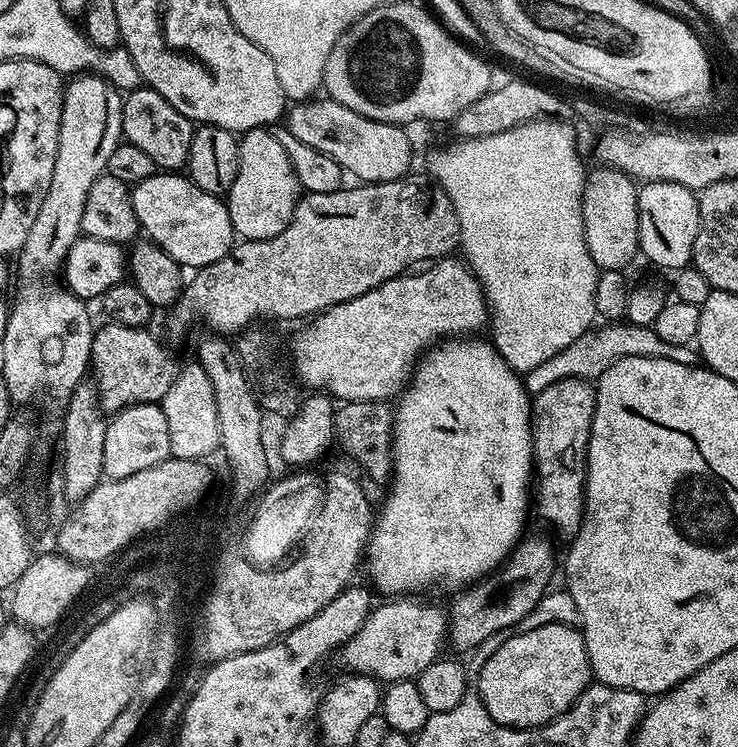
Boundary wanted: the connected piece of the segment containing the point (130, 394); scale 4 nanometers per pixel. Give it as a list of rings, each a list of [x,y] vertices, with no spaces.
[[[111,322],[95,329],[92,337],[92,358],[90,361],[91,371],[96,371],[94,383],[96,393],[100,396],[100,406],[105,413],[115,414],[129,408],[131,404],[160,404],[163,396],[174,385],[174,380],[181,370],[181,365],[176,364],[176,356],[155,336],[148,332],[147,327],[131,328]]]

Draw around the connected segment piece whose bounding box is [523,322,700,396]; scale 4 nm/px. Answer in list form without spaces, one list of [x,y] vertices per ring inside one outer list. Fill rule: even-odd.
[[[612,322],[602,325],[598,329],[591,328],[584,332],[581,338],[575,339],[565,350],[559,351],[541,366],[525,373],[523,377],[524,388],[529,395],[535,396],[554,382],[562,381],[566,377],[578,377],[580,379],[596,380],[613,365],[615,361],[622,357],[662,357],[670,361],[681,362],[682,365],[697,365],[699,363],[699,351],[692,346],[673,346],[670,342],[665,342],[658,337],[651,325],[646,327],[627,322]]]

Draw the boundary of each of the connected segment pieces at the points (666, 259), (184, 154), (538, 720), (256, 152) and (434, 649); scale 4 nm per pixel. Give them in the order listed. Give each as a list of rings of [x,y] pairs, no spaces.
[[[644,182],[636,193],[640,223],[639,255],[660,268],[681,270],[692,264],[694,238],[698,238],[700,202],[697,193],[678,182]]]
[[[139,87],[124,96],[123,139],[129,144],[138,146],[138,150],[142,150],[150,158],[154,158],[157,169],[183,169],[187,165],[190,154],[190,142],[194,131],[193,122],[180,114],[162,94],[152,87]]]
[[[547,623],[534,630],[514,632],[477,671],[476,691],[487,713],[508,728],[536,728],[553,722],[581,696],[592,682],[592,667],[583,633],[573,625]]]
[[[267,127],[250,129],[239,137],[239,142],[238,174],[226,193],[232,231],[241,241],[274,238],[274,234],[286,230],[302,195],[294,166],[290,166],[282,142]]]
[[[392,598],[389,604],[377,603],[362,630],[342,649],[347,671],[357,676],[373,676],[377,682],[415,680],[435,660],[441,659],[449,639],[450,616],[428,598]]]

